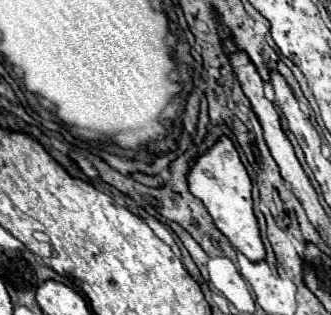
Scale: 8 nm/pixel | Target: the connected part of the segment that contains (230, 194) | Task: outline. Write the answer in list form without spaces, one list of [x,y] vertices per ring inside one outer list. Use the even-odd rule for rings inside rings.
[[[221,136],[201,156],[193,158],[187,172],[187,184],[189,184],[189,192],[203,202],[215,226],[229,238],[233,248],[243,252],[251,262],[259,262],[265,258],[265,246],[261,242],[259,224],[253,214],[251,180],[229,136]]]

